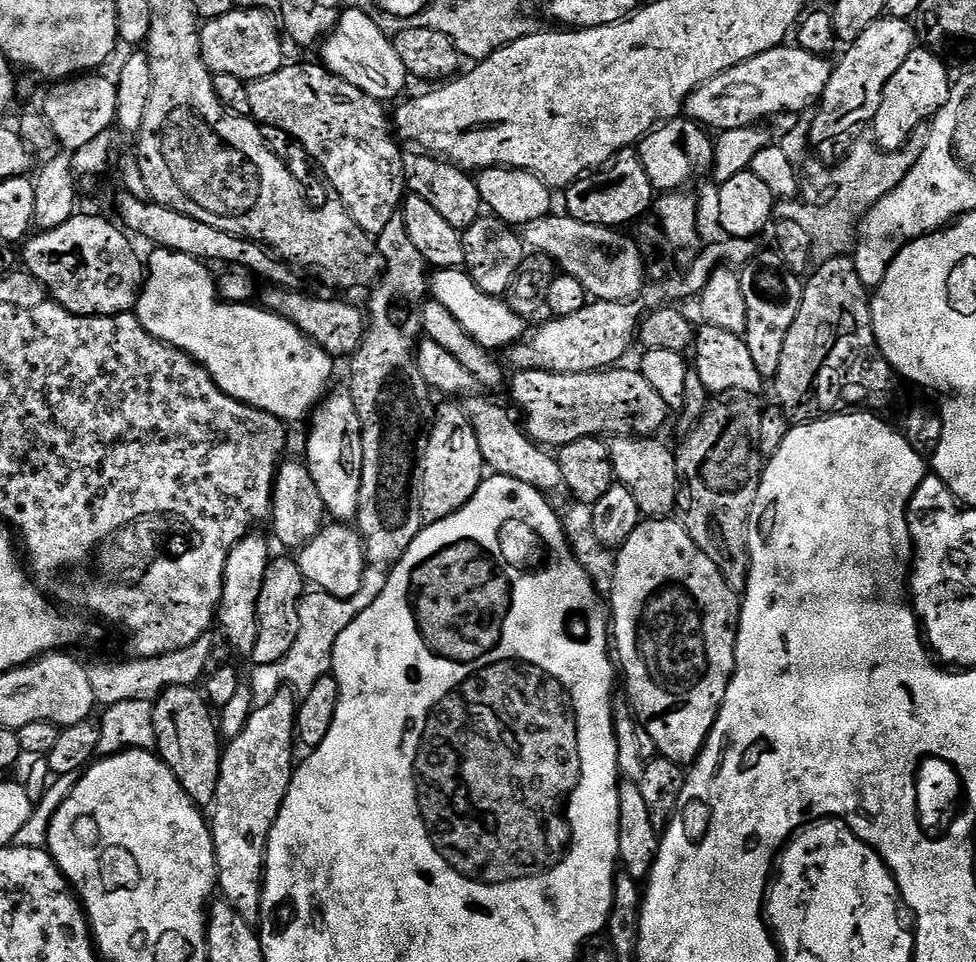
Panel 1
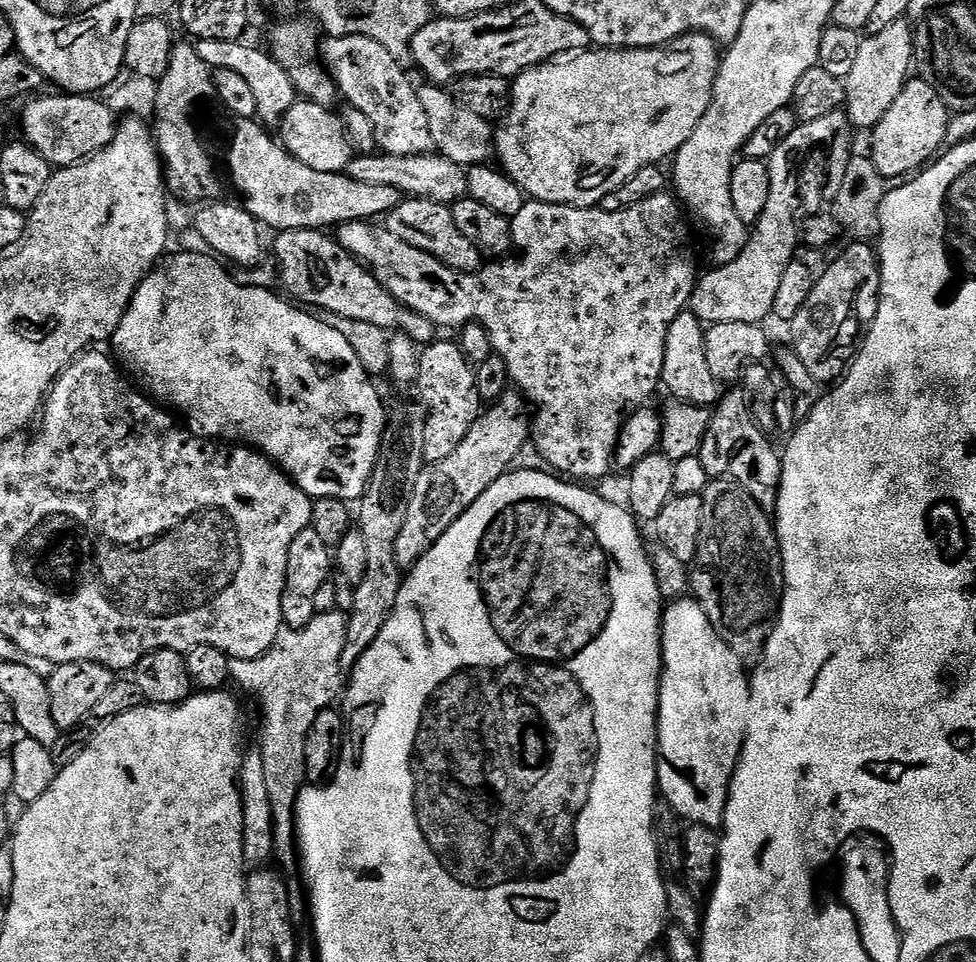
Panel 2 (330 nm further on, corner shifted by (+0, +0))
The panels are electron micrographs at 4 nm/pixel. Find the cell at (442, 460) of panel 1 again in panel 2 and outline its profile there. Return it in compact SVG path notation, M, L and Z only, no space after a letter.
M437 338L419 353L420 369L415 387L420 387L419 403L424 410L424 458L427 463L437 464L458 446L462 446L462 438L470 434L470 426L480 416L482 401L476 385L476 368L465 356L459 343Z

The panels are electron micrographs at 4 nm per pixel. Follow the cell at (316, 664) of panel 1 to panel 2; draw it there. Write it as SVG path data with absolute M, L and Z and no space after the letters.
M343 611L321 612L306 626L281 628L278 638L266 654L253 660L230 659L232 680L240 683L246 691L253 692L264 707L264 737L258 741L258 747L262 754L262 767L266 770L266 787L270 794L270 810L274 816L274 860L275 863L280 863L279 871L288 879L288 898L292 911L296 914L306 908L306 888L300 881L302 856L298 851L296 838L296 803L302 799L306 788L306 734L310 734L310 726L314 726L314 718L318 718L320 711L337 703L336 695L340 692L342 679L342 646L346 646L347 633L348 617Z

